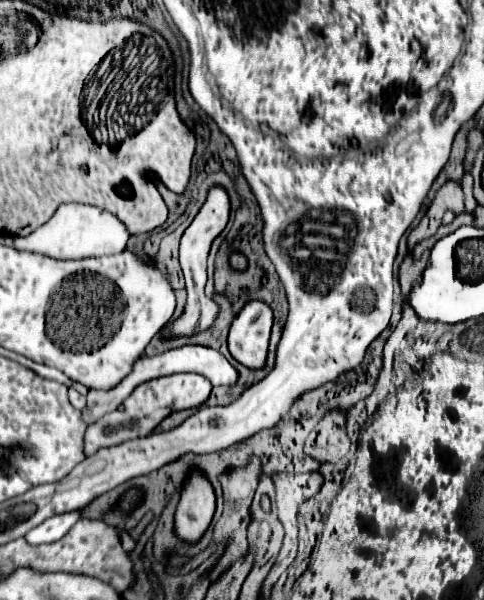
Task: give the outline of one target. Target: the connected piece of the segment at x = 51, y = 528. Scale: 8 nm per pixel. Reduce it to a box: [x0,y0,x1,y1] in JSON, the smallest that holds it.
[25,511,81,545]

